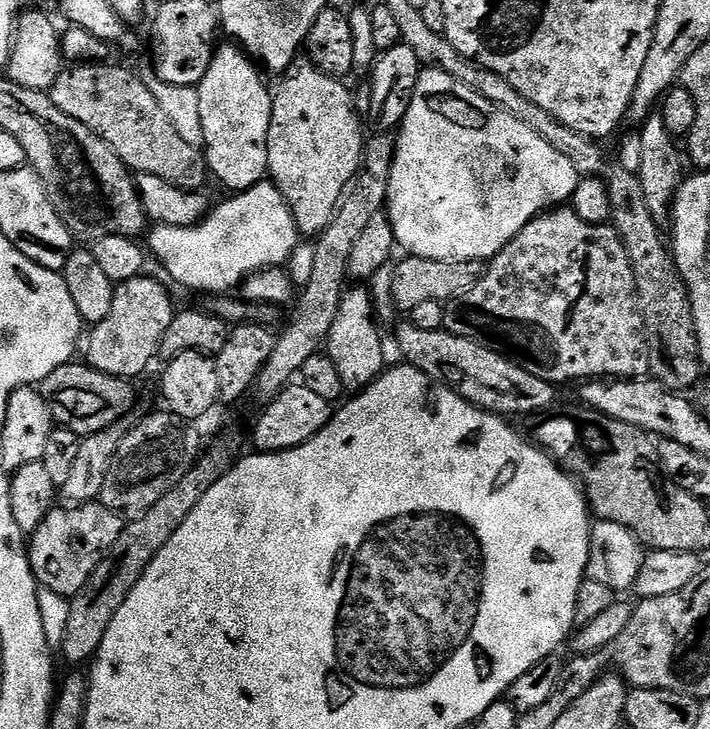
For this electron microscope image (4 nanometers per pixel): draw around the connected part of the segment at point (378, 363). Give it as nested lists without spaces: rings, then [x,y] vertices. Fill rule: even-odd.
[[[349,287],[340,298],[334,326],[330,326],[326,345],[328,356],[342,377],[342,386],[348,394],[363,392],[369,384],[373,384],[380,377],[381,372],[386,368],[380,341],[382,332],[381,329],[376,329],[376,324],[372,321],[372,296],[364,289],[367,287],[352,287]]]

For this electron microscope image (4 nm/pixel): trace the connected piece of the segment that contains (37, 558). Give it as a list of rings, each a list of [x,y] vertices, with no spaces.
[[[99,502],[60,507],[53,507],[42,526],[31,533],[28,560],[40,588],[49,588],[54,594],[71,598],[86,586],[90,574],[94,574],[104,555],[112,549],[114,542],[118,542],[126,520]]]

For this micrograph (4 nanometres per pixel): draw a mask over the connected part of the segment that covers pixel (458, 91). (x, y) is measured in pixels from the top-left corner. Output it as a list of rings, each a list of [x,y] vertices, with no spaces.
[[[428,66],[420,73],[418,86],[414,86],[414,98],[404,115],[404,123],[398,129],[396,157],[390,174],[386,211],[388,219],[392,222],[396,243],[401,249],[405,248],[403,250],[405,253],[422,258],[434,258],[435,260],[479,260],[487,262],[493,256],[497,256],[535,216],[571,201],[576,184],[580,179],[582,179],[581,173],[576,172],[574,166],[570,166],[570,158],[558,154],[558,150],[554,150],[554,146],[550,146],[550,142],[546,142],[538,134],[534,134],[534,130],[530,130],[530,126],[518,122],[518,118],[514,118],[494,102],[482,98],[482,94],[478,94],[470,86],[458,82],[458,78],[443,72],[441,68]]]

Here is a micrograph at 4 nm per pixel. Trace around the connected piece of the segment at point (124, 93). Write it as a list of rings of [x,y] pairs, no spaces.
[[[86,62],[65,67],[58,76],[58,82],[50,90],[54,106],[67,114],[71,121],[84,126],[88,132],[99,134],[100,137],[122,158],[127,167],[135,173],[150,173],[163,181],[170,182],[179,188],[197,191],[208,179],[207,160],[199,147],[189,144],[182,138],[174,122],[160,106],[153,92],[145,84],[143,77],[137,76],[122,66],[106,66]]]

